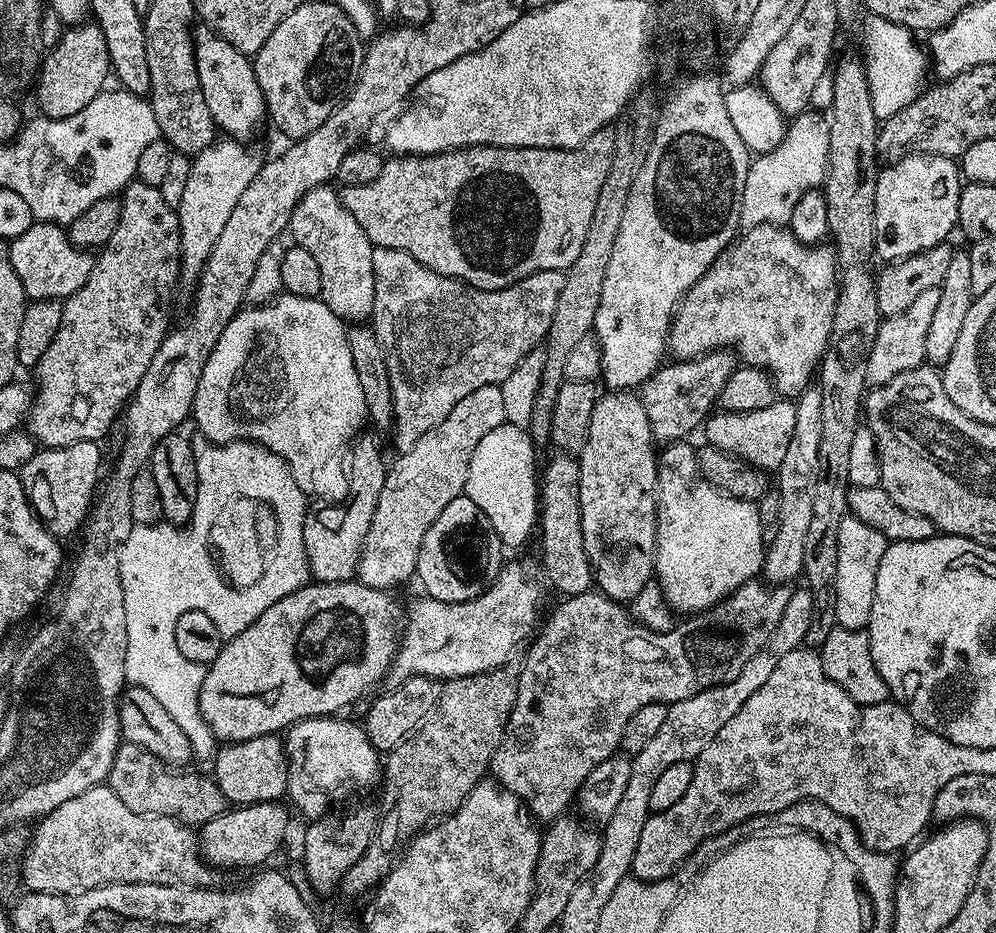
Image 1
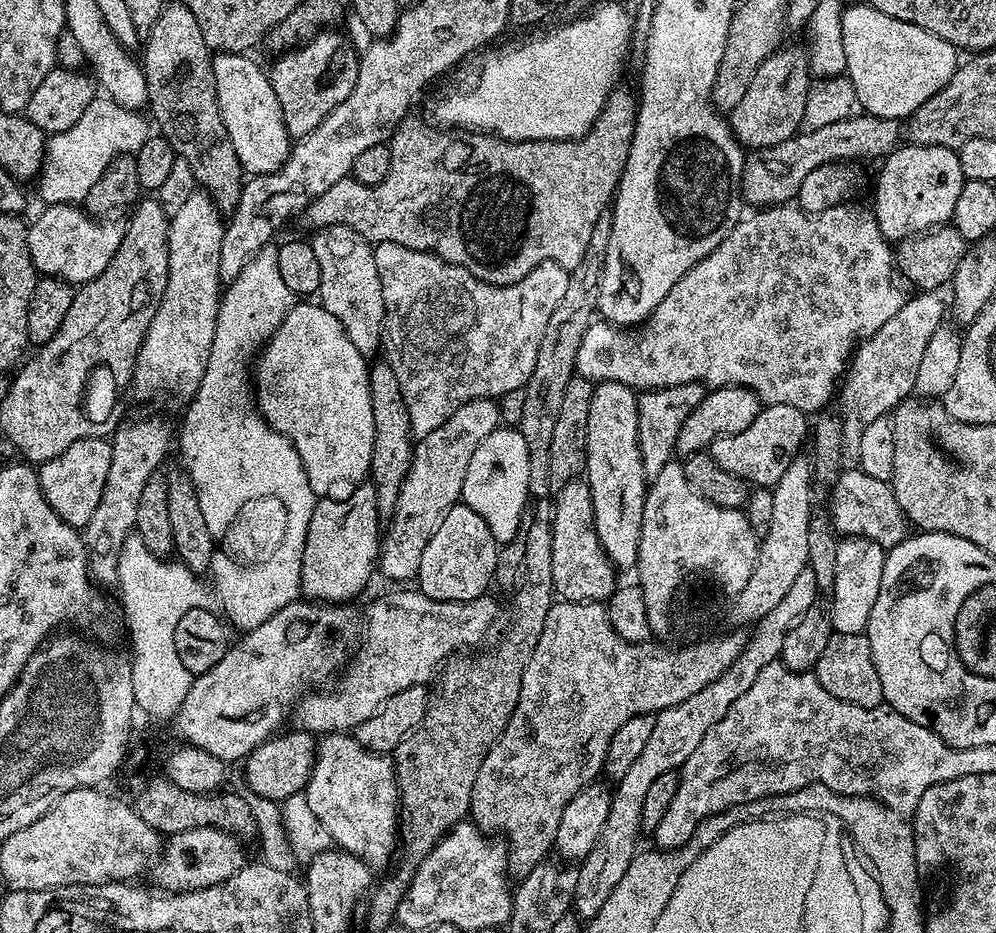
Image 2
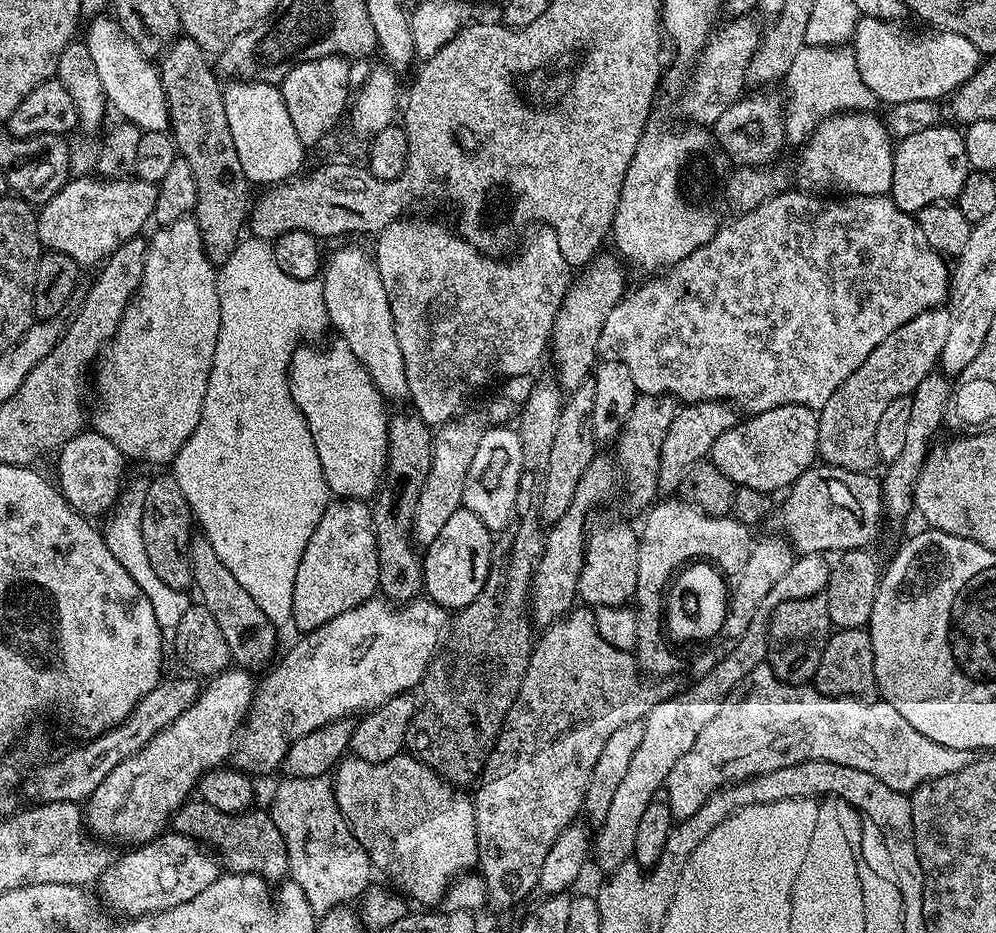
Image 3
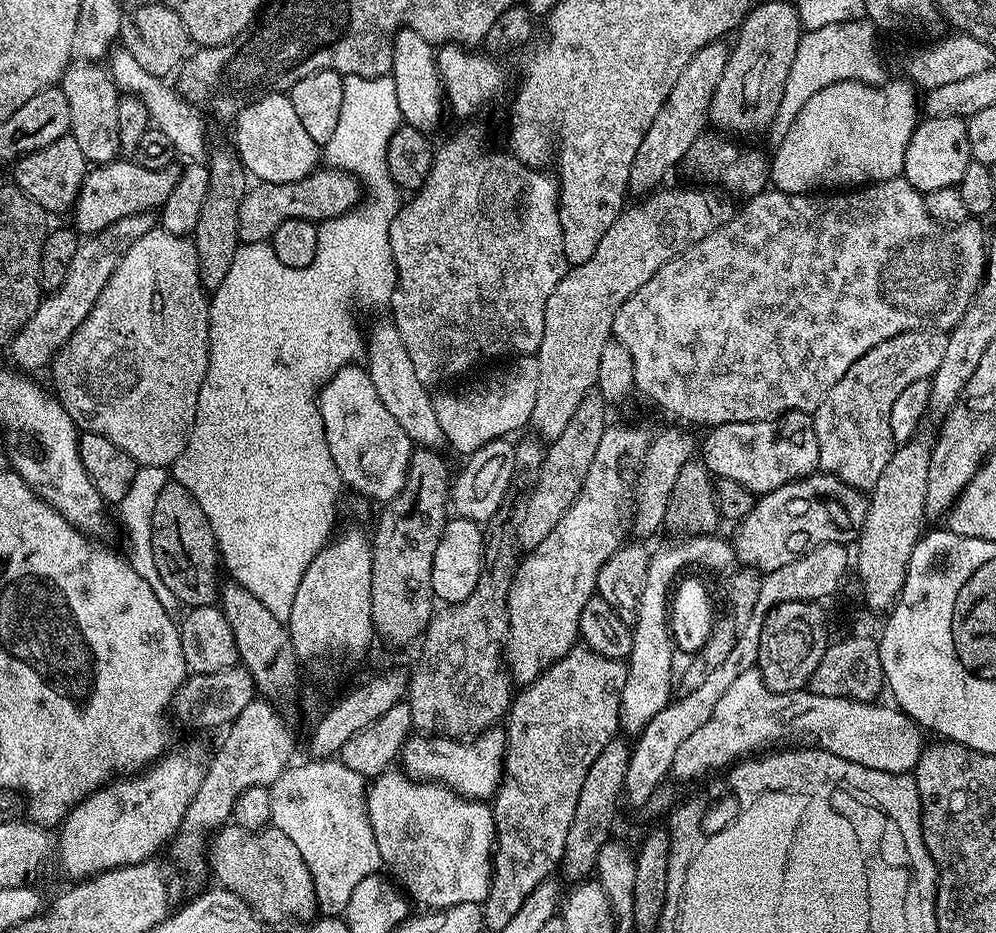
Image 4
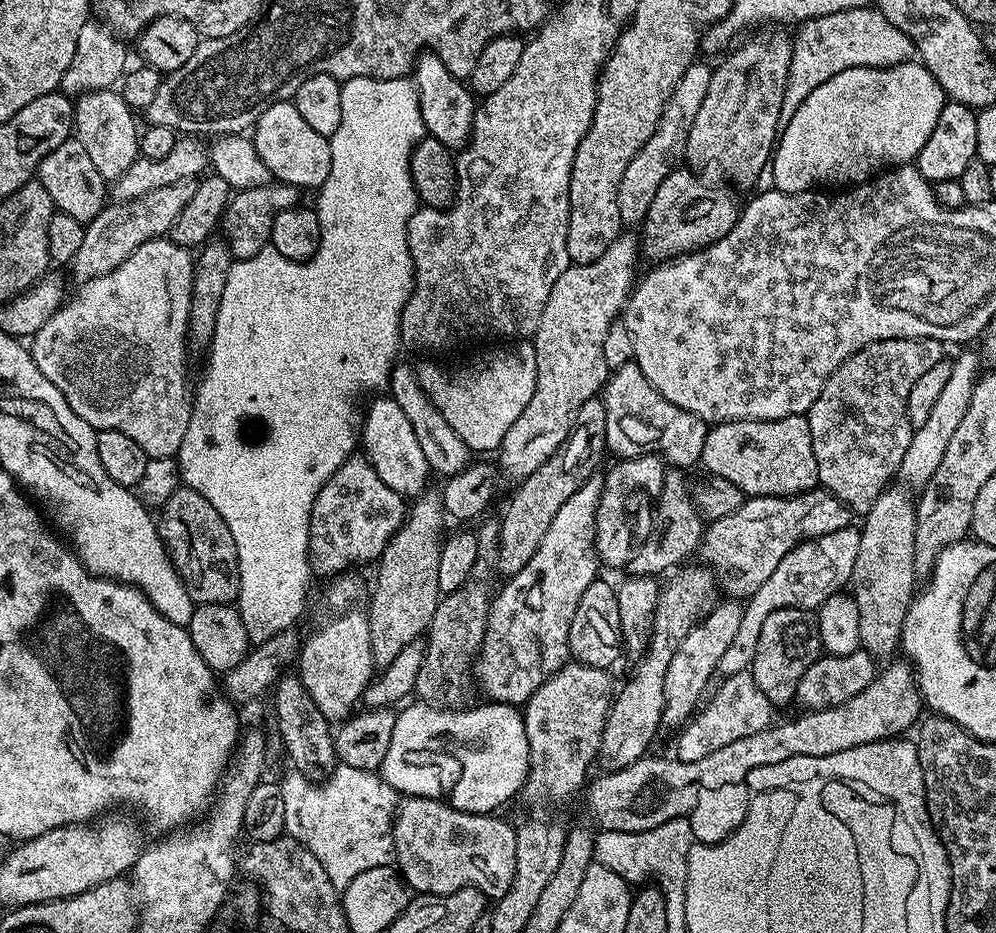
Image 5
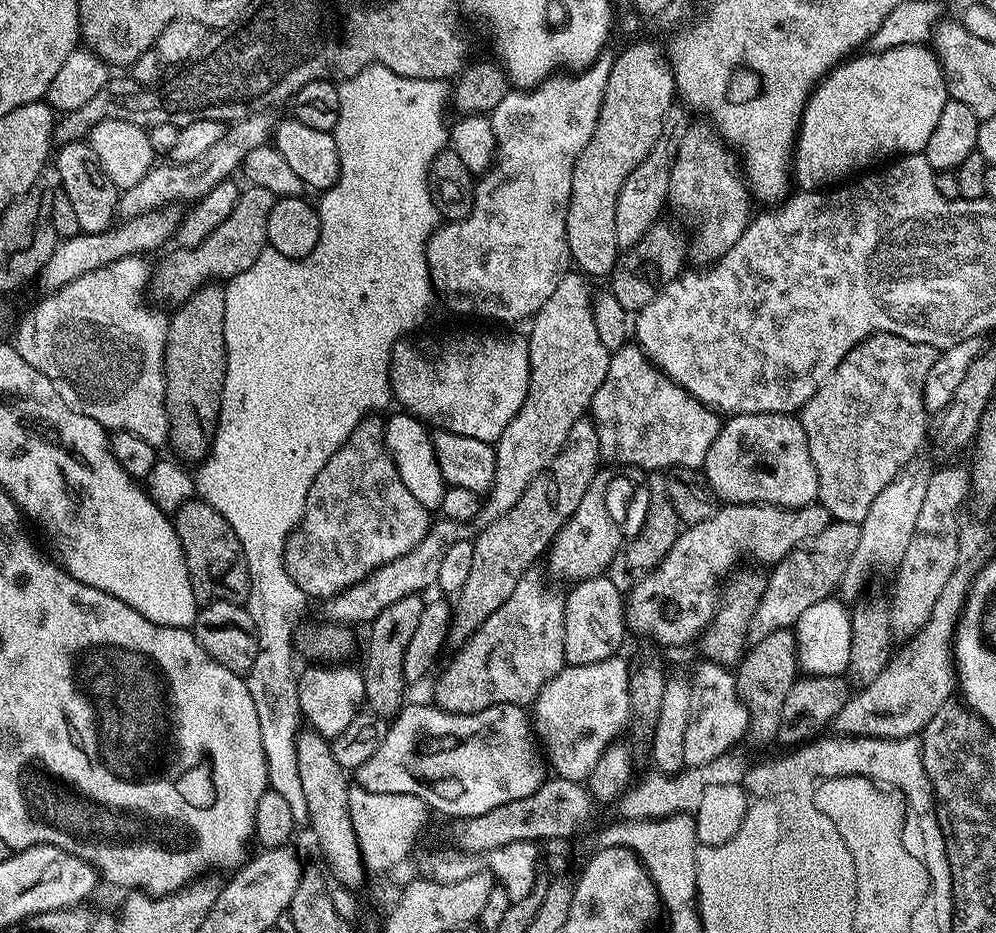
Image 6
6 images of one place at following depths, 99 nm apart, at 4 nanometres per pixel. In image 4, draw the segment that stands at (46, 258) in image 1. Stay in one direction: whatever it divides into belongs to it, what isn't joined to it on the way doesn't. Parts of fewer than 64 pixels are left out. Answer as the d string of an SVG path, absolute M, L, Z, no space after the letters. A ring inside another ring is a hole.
M116 158L111 163L93 167L85 176L74 205L76 232L95 234L118 222L118 218L130 218L130 214L159 209L166 198L170 198L170 190L174 190L179 177L179 167L150 170L146 166L138 166L132 158Z

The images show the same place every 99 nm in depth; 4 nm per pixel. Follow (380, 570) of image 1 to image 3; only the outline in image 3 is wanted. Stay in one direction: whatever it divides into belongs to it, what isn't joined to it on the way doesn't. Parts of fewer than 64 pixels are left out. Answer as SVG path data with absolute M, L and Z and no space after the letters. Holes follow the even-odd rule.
M463 416L449 420L435 433L432 441L430 474L426 474L426 482L420 491L412 519L412 534L417 545L432 544L434 538L438 538L438 530L446 526L446 518L450 518L450 514L463 505L466 474L470 474L470 462L474 462L474 453L478 451L478 442L485 431L474 417Z

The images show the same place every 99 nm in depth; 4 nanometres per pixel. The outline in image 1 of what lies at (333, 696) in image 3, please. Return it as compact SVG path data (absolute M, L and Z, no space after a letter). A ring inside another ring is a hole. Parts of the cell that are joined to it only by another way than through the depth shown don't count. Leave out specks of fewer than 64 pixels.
M505 563L495 582L473 600L451 604L423 599L414 601L408 608L408 621L404 628L402 624L396 659L386 677L389 685L406 682L411 676L431 676L447 682L505 667L516 647L533 639L541 619L540 584L524 564Z

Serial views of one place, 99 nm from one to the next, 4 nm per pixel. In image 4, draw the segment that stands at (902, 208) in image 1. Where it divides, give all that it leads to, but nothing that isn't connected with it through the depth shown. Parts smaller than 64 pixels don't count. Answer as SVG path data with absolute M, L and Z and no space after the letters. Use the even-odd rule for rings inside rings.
M965 117L924 118L917 123L910 138L910 146L906 146L906 162L902 176L921 194L930 190L954 188L960 183L962 173L972 159Z

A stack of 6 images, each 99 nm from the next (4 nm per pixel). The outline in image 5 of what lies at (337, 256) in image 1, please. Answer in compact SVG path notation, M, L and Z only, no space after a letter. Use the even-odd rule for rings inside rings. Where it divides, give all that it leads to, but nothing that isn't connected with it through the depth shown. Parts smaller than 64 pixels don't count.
M395 365L389 378L388 387L389 397L398 403L403 414L409 419L417 435L418 446L422 449L422 454L426 457L429 471L435 475L440 474L442 478L453 476L460 473L462 469L468 467L472 460L472 451L464 442L454 434L454 430L447 425L445 418L439 413L425 391L422 390L421 384L416 378L415 371L411 365Z

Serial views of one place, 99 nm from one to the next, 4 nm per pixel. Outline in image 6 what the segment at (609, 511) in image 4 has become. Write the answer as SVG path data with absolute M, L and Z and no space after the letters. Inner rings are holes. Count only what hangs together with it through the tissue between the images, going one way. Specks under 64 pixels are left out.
M529 574L524 576L518 582L518 586L514 586L514 594L510 594L510 598L506 598L506 602L502 602L502 606L498 606L498 610L494 610L494 614L490 614L490 618L486 618L486 622L482 622L480 629L473 634L469 640L464 643L464 647L455 653L456 657L449 662L444 668L444 673L436 680L436 700L435 707L441 708L444 712L457 712L458 714L474 714L478 710L486 710L495 704L518 704L528 706L535 701L536 695L546 686L546 682L550 682L564 669L564 647L566 646L566 626L564 625L564 601L558 595L555 596L550 589L544 588L544 584L540 580L535 580L535 575Z

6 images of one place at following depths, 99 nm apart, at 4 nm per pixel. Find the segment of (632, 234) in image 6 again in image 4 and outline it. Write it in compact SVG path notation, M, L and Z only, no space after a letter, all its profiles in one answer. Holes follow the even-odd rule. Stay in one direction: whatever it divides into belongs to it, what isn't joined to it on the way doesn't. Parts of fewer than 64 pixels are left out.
M717 42L702 46L702 50L698 50L698 54L690 58L690 63L686 65L686 70L682 70L678 82L674 82L674 90L670 90L670 98L662 102L662 110L658 110L654 122L650 122L650 130L646 130L646 138L642 138L642 146L638 146L638 154L634 154L634 166L630 166L628 179L628 187L633 193L651 193L661 183L659 180L675 164L679 165L683 161L686 150L694 146L694 138L704 133L709 123L708 111L712 105L714 90L718 90L722 70L726 70L729 51L727 43Z

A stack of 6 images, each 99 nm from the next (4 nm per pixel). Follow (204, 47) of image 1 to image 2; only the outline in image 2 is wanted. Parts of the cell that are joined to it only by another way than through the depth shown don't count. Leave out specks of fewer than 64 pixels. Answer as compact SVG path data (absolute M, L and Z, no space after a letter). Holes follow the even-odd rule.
M218 52L213 55L212 69L218 94L218 110L222 114L222 122L226 122L226 134L230 134L230 142L234 142L234 154L238 154L238 162L244 167L245 173L261 176L276 172L284 165L293 141L286 130L282 106L278 106L278 94L274 94L271 75L265 69L263 72L250 57L239 52Z

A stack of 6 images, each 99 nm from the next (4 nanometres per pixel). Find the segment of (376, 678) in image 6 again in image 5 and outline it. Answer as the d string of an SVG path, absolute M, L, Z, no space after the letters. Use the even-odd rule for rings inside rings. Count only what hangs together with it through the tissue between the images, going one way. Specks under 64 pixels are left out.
M425 491L411 501L404 524L390 538L378 561L376 589L366 607L372 662L377 669L390 666L405 646L427 633L434 610L442 599L438 586L438 558L442 543L440 527L446 521L446 513L441 493L432 491Z

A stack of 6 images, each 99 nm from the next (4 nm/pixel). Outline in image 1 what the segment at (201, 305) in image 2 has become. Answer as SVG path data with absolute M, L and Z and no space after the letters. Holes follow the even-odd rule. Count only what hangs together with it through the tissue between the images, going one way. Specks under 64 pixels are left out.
M220 138L191 157L190 178L186 178L182 202L178 205L181 285L195 286L198 283L210 252L214 250L214 242L218 242L230 213L234 206L238 206L238 198L242 198L246 186L250 186L258 174L261 157L256 157L247 147L247 143L237 139Z

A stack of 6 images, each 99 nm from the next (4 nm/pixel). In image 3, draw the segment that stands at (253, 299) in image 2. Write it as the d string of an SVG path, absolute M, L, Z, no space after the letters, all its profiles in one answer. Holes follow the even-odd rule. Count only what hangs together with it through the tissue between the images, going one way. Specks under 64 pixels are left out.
M255 238L241 239L234 254L219 265L216 285L220 329L214 346L210 382L206 386L198 426L176 455L174 475L184 489L186 502L192 505L199 531L212 543L218 558L226 562L226 570L238 578L246 594L257 595L256 572L268 575L264 580L260 609L273 624L283 626L292 619L290 588L287 583L276 588L272 575L279 568L295 570L298 562L302 562L302 550L306 550L310 534L314 534L330 503L322 462L318 462L318 450L314 450L314 438L306 426L306 418L294 402L292 385L288 382L292 356L302 342L307 341L304 339L329 331L324 286L319 279L299 280L282 274L271 243Z

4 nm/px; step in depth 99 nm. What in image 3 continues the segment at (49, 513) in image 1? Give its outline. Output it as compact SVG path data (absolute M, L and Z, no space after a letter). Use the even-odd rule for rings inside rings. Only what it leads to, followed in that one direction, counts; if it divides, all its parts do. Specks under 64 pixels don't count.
M82 430L58 449L59 456L55 479L60 493L73 510L83 516L97 518L115 506L120 487L124 484L126 457L118 450L118 446L114 446L114 442L110 442L110 438L102 438L102 434L91 430Z

